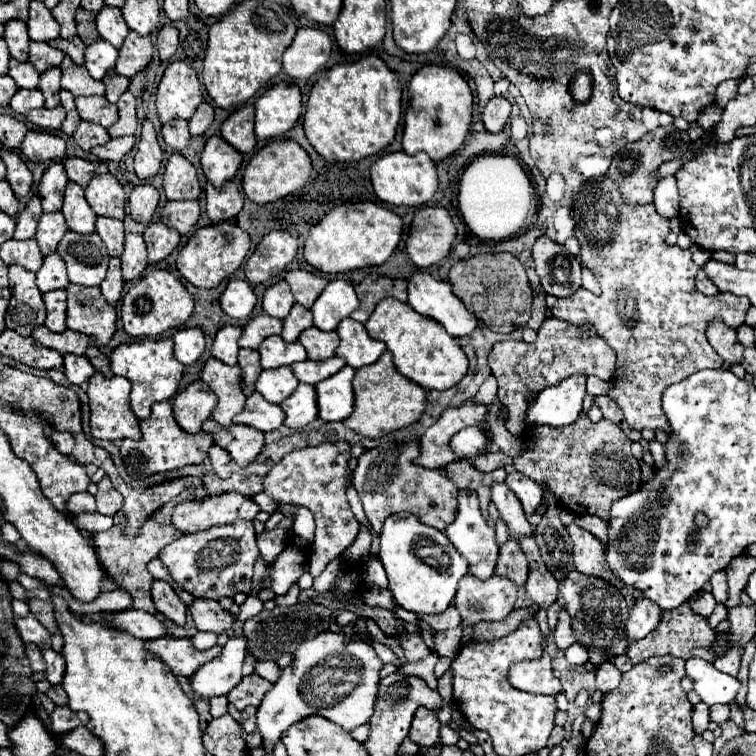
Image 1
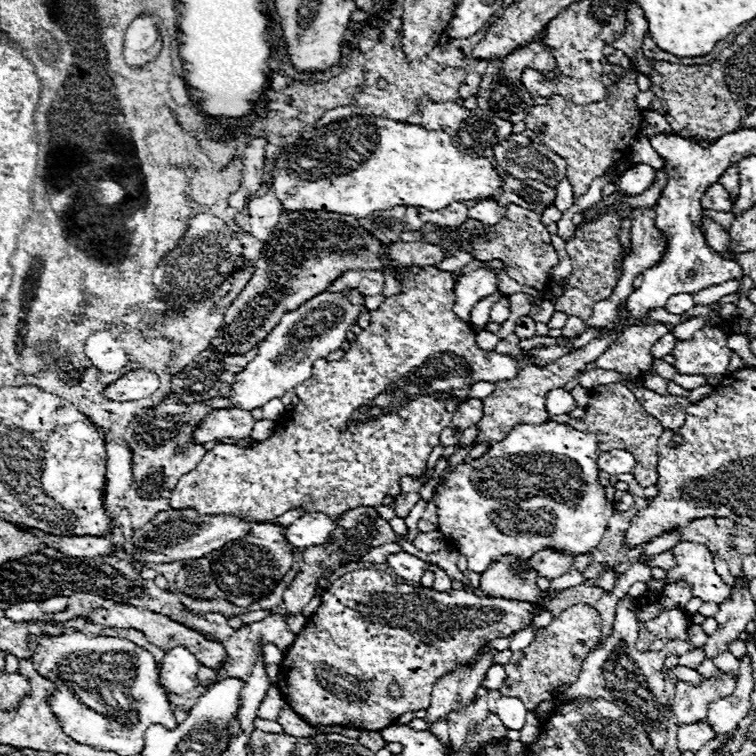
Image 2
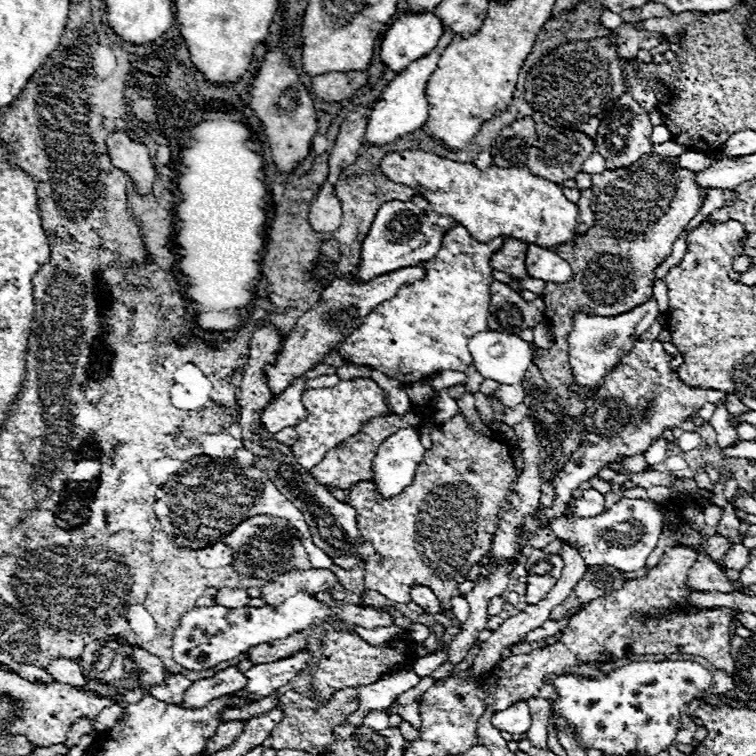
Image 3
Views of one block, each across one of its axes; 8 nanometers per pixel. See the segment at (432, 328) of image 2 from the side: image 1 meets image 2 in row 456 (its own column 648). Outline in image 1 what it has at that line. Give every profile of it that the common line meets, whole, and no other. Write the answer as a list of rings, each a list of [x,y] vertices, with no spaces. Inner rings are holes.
[[[608,176],[582,184],[580,190],[572,194],[570,206],[576,222],[574,236],[580,242],[578,260],[598,278],[602,294],[600,298],[590,298],[586,302],[568,302],[568,308],[552,308],[552,316],[560,320],[564,316],[566,322],[576,326],[592,322],[598,336],[602,336],[608,346],[612,346],[618,354],[610,398],[624,410],[626,422],[634,430],[662,428],[668,432],[668,420],[664,420],[664,412],[660,408],[660,396],[664,388],[668,388],[668,384],[688,378],[702,368],[724,366],[724,360],[720,360],[720,356],[704,336],[706,322],[720,316],[730,328],[738,328],[740,324],[744,324],[750,302],[748,298],[739,298],[730,292],[720,292],[715,296],[704,296],[702,292],[698,292],[695,276],[699,267],[693,262],[690,250],[682,250],[678,244],[672,246],[666,242],[666,236],[670,232],[670,220],[660,216],[654,204],[628,204],[622,198],[616,182],[612,182]]]

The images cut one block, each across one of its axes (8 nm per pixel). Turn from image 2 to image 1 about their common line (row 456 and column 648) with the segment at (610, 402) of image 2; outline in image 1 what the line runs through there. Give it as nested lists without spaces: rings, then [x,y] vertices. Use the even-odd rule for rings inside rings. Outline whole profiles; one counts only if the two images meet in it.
[[[684,602],[680,608],[676,610],[668,610],[668,612],[662,612],[662,622],[660,626],[650,632],[644,640],[638,640],[634,642],[630,648],[628,648],[628,656],[632,660],[632,664],[640,664],[642,660],[646,658],[652,658],[652,656],[664,656],[664,654],[674,654],[678,658],[692,658],[692,650],[694,648],[710,648],[712,646],[712,636],[714,636],[714,630],[708,626],[708,620],[694,614],[690,604]]]

